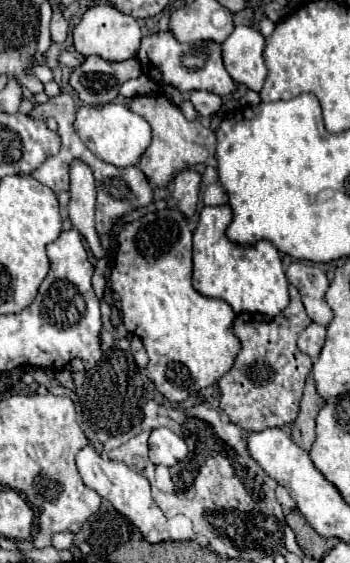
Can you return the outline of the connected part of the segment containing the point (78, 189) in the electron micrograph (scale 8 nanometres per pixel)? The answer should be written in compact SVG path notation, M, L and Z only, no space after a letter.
M76 159L70 163L68 213L70 213L70 219L74 223L74 229L78 229L84 235L94 257L102 259L104 249L102 249L98 233L94 229L94 205L96 205L96 187L94 187L92 169L84 161Z

